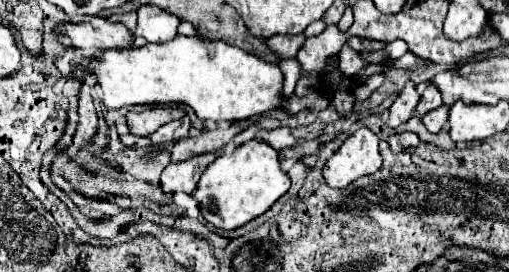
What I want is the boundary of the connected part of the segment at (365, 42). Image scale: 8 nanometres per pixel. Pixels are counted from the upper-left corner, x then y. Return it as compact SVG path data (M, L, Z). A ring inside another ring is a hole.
M351 37L347 43L349 43L351 49L355 49L355 51L381 51L381 49L385 47L385 43L369 41L369 39L359 39L359 37Z

